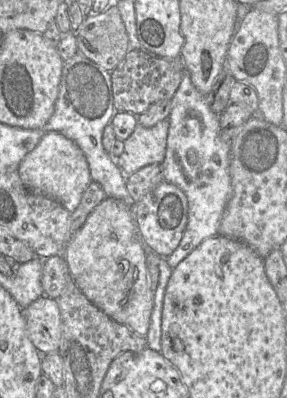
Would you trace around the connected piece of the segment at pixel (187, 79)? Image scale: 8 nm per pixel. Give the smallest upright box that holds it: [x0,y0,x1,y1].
[146,72,231,352]

